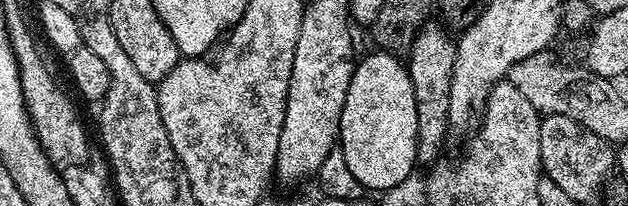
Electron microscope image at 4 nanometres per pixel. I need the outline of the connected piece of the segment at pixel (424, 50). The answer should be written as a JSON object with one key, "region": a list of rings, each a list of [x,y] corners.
{"region":[[[429,21],[420,28],[407,52],[406,66],[410,81],[414,85],[414,97],[418,109],[417,164],[435,164],[441,158],[440,150],[444,147],[444,138],[446,140],[449,138],[450,81],[454,77],[455,60],[456,39],[448,36],[435,21]]]}

